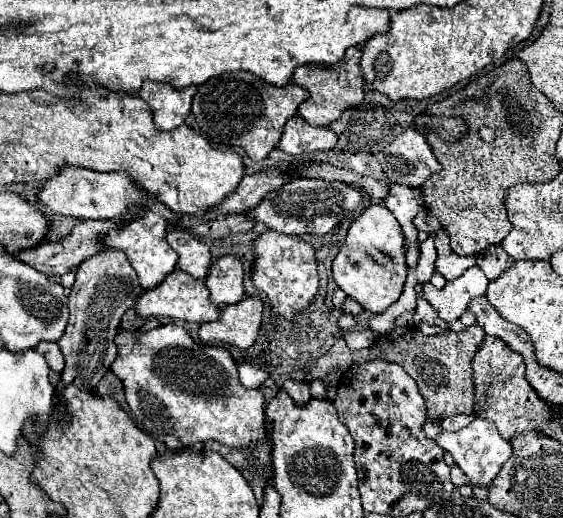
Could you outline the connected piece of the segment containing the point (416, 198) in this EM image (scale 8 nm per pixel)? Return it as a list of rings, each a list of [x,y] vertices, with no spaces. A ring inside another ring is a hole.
[[[389,184],[389,194],[383,200],[383,204],[393,212],[393,216],[399,220],[405,238],[409,240],[409,252],[407,252],[407,266],[415,268],[417,266],[417,258],[419,252],[417,248],[417,228],[413,226],[413,216],[423,208],[421,202],[421,188],[413,190],[407,186],[399,186],[399,184]]]

